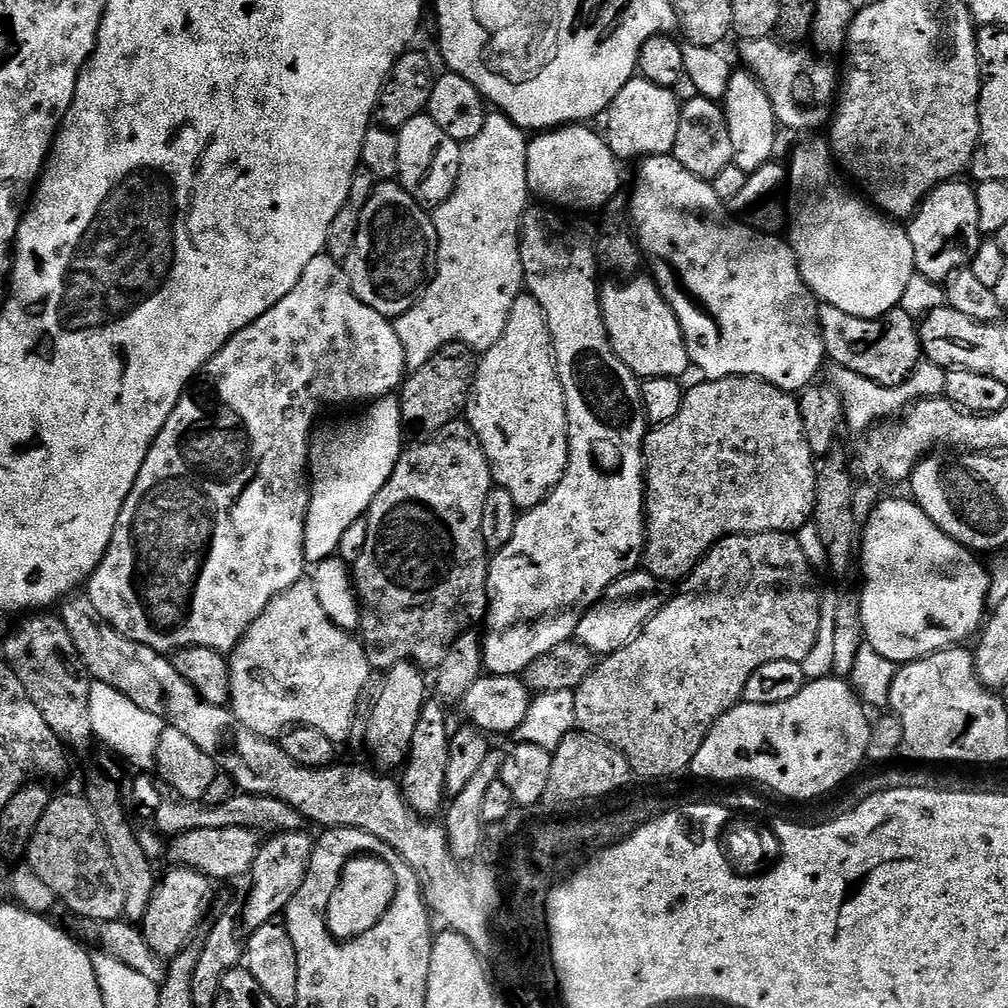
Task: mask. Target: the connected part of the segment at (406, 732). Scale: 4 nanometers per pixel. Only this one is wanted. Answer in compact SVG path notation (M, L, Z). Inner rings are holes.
M395 664L393 668L387 669L383 673L384 685L382 694L378 694L378 706L374 706L374 714L370 714L370 726L366 730L368 739L367 751L372 751L372 756L381 764L381 769L392 770L388 768L399 769L407 761L411 754L411 742L413 741L414 730L417 728L420 711L423 708L424 701L430 696L430 684L424 681L425 673L419 664Z

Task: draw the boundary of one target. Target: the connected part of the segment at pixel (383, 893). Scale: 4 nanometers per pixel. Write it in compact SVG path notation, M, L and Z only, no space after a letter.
M356 856L348 860L327 907L327 928L341 942L361 936L381 920L396 892L397 879L384 860L374 856Z

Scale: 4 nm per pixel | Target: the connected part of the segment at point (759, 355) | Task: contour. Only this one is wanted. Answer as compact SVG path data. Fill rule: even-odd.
M669 154L667 156L645 156L639 161L640 169L636 172L636 185L630 191L630 211L632 222L636 230L637 237L643 255L646 257L646 264L650 269L650 275L660 288L660 293L666 298L666 302L674 310L678 322L682 326L684 341L688 344L688 359L693 365L696 364L710 380L721 380L727 376L757 376L759 380L770 382L778 386L784 392L799 394L817 379L820 367L826 364L826 353L822 342L822 330L820 329L820 310L818 301L808 288L808 283L802 278L800 265L796 262L796 254L792 251L791 243L787 239L779 240L781 237L776 234L761 234L748 227L743 222L737 222L730 215L725 201L714 194L709 181L698 178L682 166L676 157Z

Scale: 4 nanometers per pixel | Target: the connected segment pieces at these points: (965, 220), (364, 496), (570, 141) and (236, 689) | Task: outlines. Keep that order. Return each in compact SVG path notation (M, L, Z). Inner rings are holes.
M959 179L950 180L946 184L939 184L933 192L928 194L915 216L907 225L910 246L914 246L914 262L916 271L930 280L946 282L959 268L967 268L971 265L974 254L978 250L982 239L982 233L978 226L978 198L976 189L971 183L960 184Z
M395 395L382 396L367 408L365 416L348 420L333 432L313 435L310 441L310 495L304 531L304 559L309 565L318 565L339 553L342 534L354 522L365 519L378 490L394 474L394 466L405 447L406 429L399 399Z
M592 126L553 128L533 135L528 142L529 193L540 199L537 201L563 206L576 214L595 213L603 209L610 198L621 195L620 168L621 161L610 150L607 139L601 133L599 136Z
M308 578L300 580L294 586L290 586L290 590L286 590L272 599L270 606L266 606L266 610L262 610L259 618L245 630L244 637L236 643L236 647L230 653L228 665L230 666L230 690L232 691L230 707L232 713L242 722L242 726L254 730L254 734L269 738L283 737L284 733L293 726L313 728L322 730L322 734L326 734L326 738L330 738L338 746L347 745L358 706L358 698L362 694L362 686L366 686L368 679L374 675L363 643L353 633L345 632L343 628L340 628L332 621L330 614L326 614L326 610L322 610L322 602L318 602L318 590L314 590L311 579Z

